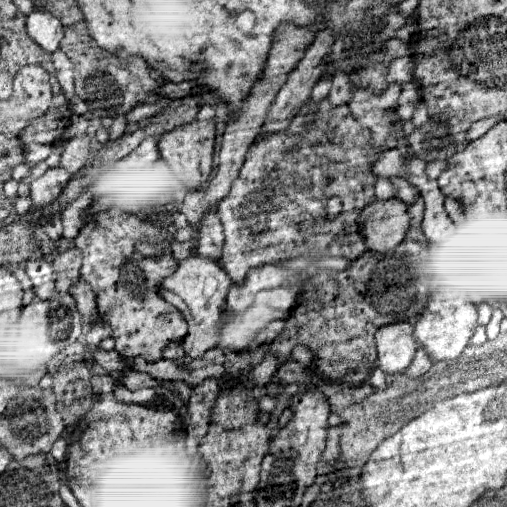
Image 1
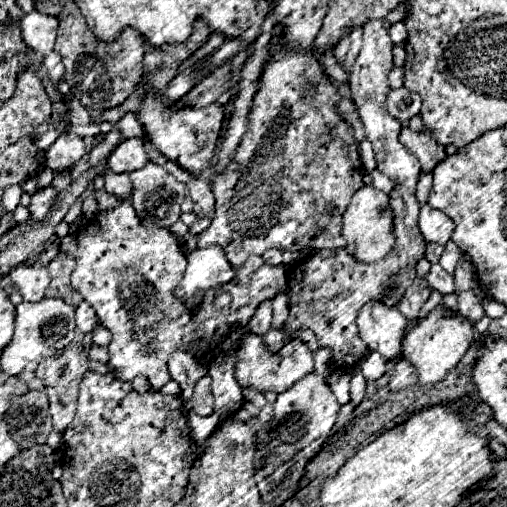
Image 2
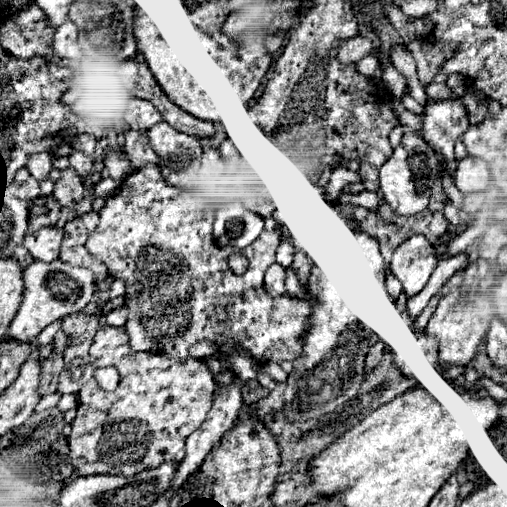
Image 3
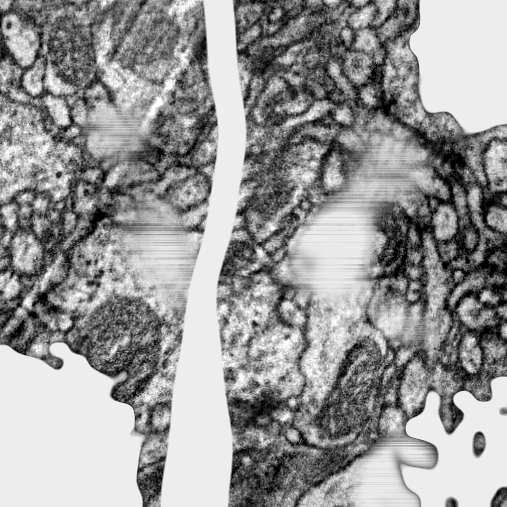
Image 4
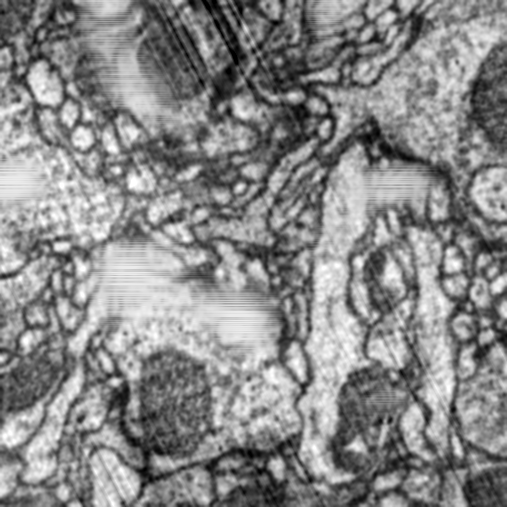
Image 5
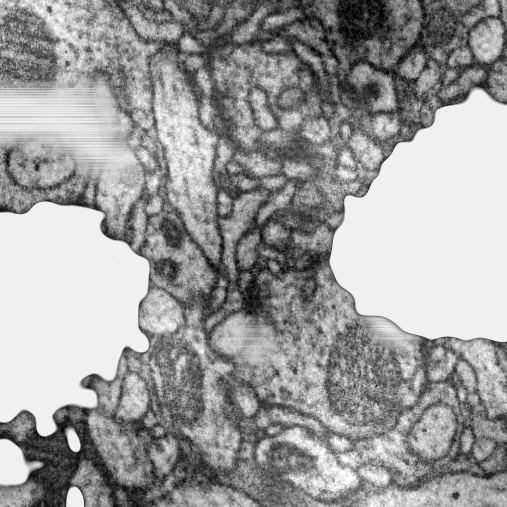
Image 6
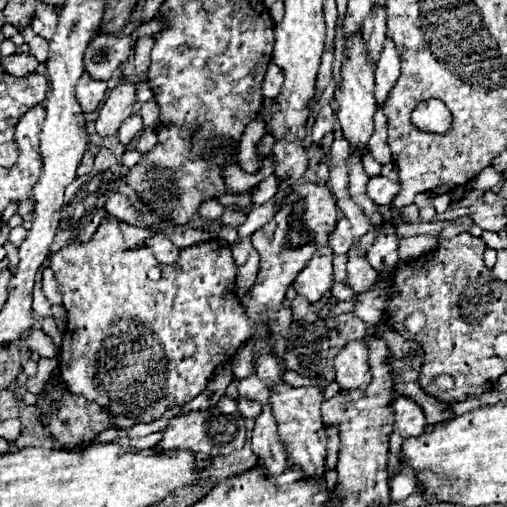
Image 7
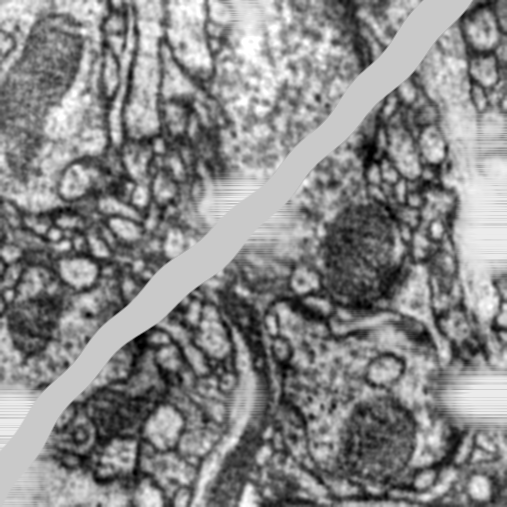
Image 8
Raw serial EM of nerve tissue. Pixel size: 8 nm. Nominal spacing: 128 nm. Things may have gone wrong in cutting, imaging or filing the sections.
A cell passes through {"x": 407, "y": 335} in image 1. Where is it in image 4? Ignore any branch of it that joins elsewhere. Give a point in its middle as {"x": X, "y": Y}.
{"x": 389, "y": 309}

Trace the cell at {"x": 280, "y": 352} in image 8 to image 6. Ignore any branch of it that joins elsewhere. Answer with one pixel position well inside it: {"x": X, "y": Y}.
{"x": 240, "y": 222}

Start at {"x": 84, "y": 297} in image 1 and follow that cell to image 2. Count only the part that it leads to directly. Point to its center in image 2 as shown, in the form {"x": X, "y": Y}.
{"x": 86, "y": 321}

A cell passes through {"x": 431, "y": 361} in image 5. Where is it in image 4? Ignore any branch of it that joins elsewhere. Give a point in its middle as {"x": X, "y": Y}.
{"x": 438, "y": 282}

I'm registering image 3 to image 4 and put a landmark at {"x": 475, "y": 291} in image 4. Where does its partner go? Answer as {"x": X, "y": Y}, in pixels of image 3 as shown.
{"x": 494, "y": 244}

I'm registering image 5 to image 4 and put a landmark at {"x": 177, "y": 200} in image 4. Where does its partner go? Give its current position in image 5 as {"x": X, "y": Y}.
{"x": 214, "y": 241}

